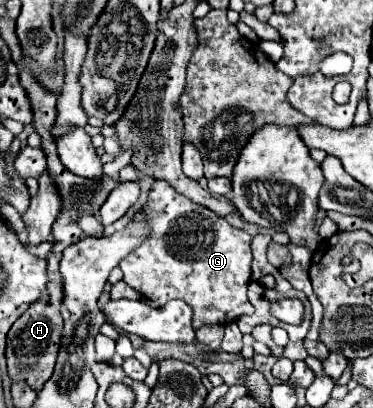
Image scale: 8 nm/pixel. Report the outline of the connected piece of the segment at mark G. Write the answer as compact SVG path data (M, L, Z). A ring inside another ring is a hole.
M154 181L150 199L148 199L148 221L152 227L152 235L146 243L134 249L128 257L120 261L120 269L124 271L124 283L136 289L150 301L156 301L160 307L170 299L180 297L194 309L194 329L202 325L226 325L234 323L238 317L254 311L248 301L248 283L252 279L252 251L250 251L250 235L244 229L232 227L224 217L192 203L188 197L176 193L168 183Z

